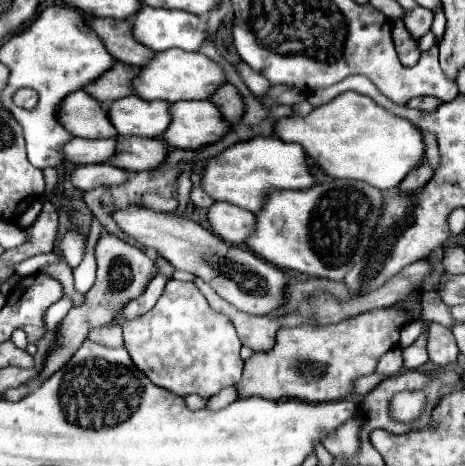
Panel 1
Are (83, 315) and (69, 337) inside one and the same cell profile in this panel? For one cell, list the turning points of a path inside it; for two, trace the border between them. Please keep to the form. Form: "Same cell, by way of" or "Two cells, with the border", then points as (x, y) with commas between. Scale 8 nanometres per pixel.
Same cell, by way of (75, 326)

